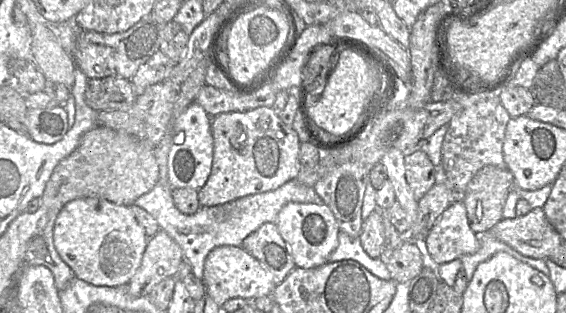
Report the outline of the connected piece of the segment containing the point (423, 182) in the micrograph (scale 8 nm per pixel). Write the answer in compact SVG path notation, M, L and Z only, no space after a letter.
M420 149L405 155L404 166L406 181L419 201L436 183L435 166Z

